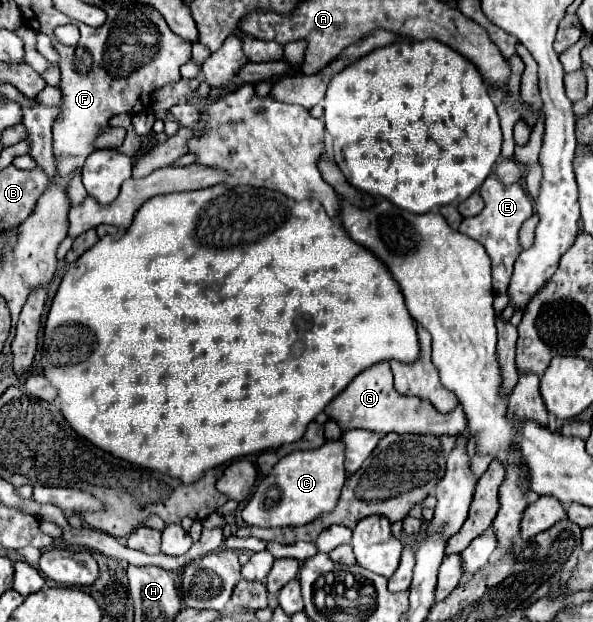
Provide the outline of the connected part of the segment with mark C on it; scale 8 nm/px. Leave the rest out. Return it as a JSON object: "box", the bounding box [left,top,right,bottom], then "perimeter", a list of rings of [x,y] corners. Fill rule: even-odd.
{"box":[241,440,345,528],"perimeter":[[[329,440],[321,448],[307,452],[293,452],[281,458],[269,476],[265,476],[255,496],[247,502],[241,516],[247,524],[279,528],[279,526],[303,526],[315,520],[319,514],[335,508],[341,488],[345,484],[345,446],[341,440]]]}

